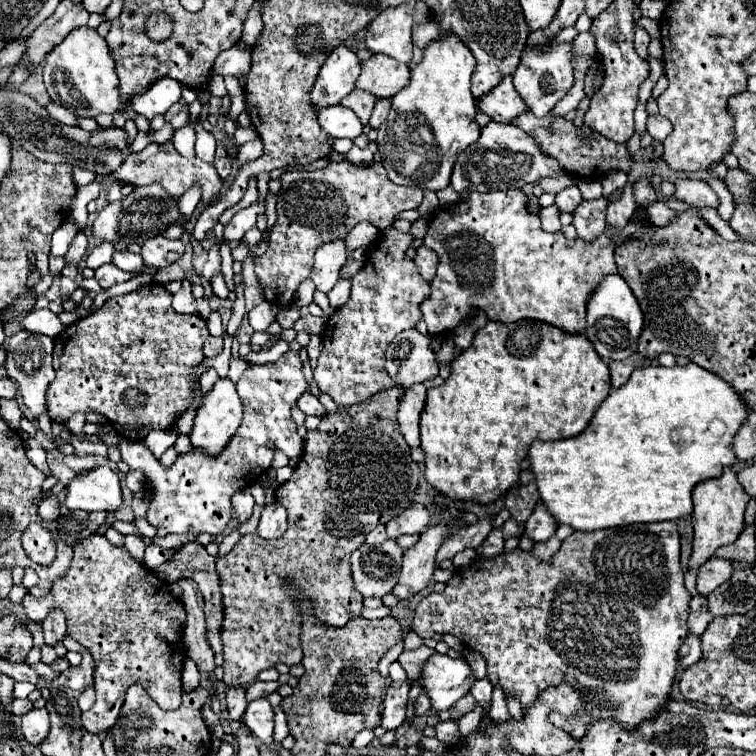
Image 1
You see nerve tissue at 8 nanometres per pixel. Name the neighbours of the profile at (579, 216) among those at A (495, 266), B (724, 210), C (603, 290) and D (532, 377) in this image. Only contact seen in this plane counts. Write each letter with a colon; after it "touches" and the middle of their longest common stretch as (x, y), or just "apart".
A: touches (589, 240)
B: apart
C: apart
D: apart

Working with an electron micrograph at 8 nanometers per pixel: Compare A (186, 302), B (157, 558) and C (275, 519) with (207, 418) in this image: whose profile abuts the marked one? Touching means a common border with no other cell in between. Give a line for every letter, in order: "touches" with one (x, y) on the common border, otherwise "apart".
A: apart
B: apart
C: apart

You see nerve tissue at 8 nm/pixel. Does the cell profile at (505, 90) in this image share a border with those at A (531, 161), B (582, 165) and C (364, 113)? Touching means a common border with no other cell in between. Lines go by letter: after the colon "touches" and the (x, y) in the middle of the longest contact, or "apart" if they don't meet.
A: touches (500, 122)
B: touches (518, 115)
C: apart

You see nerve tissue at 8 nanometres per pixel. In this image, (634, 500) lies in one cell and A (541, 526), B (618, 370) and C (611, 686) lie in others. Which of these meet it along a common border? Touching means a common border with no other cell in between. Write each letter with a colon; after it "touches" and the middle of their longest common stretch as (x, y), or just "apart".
A: touches (549, 512)
B: touches (628, 378)
C: touches (624, 525)

